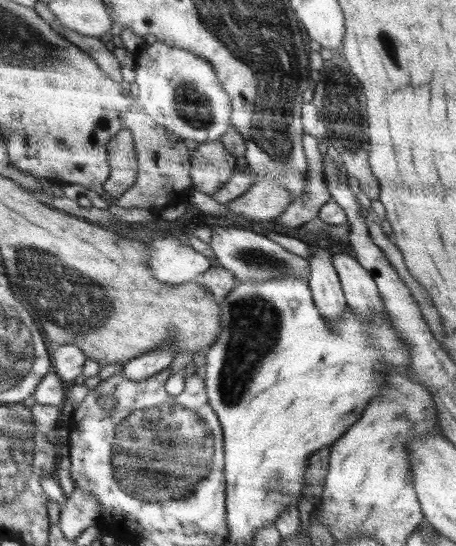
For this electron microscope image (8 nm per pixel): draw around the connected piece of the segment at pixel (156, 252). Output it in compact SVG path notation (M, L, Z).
M158 233L150 243L146 243L150 255L149 267L152 269L155 279L169 285L182 284L196 280L198 275L206 272L211 265L210 259L197 252L190 244L182 244L176 237L169 233Z

